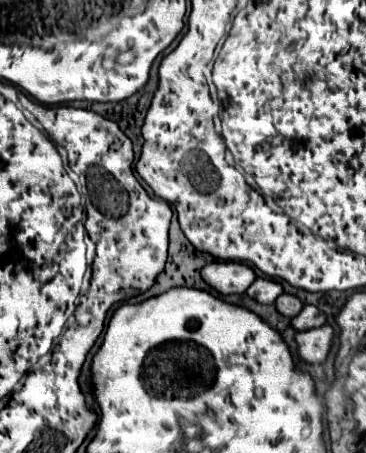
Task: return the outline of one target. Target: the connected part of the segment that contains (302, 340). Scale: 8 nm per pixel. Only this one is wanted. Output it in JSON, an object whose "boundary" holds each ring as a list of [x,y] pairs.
{"boundary":[[[322,325],[316,329],[296,333],[298,353],[306,363],[324,363],[332,349],[334,329],[330,325]]]}

